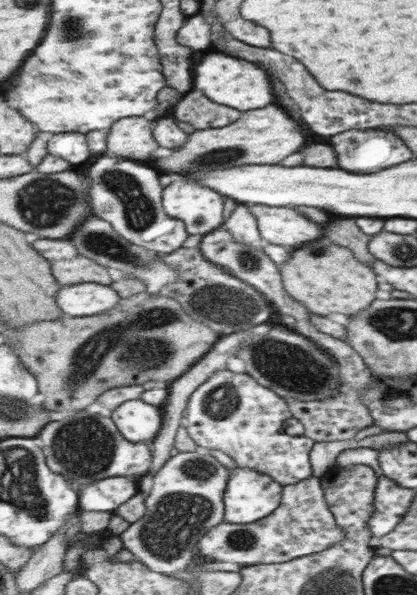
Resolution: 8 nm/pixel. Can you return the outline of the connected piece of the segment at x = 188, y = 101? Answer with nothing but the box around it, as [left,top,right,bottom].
[173,90,241,129]

